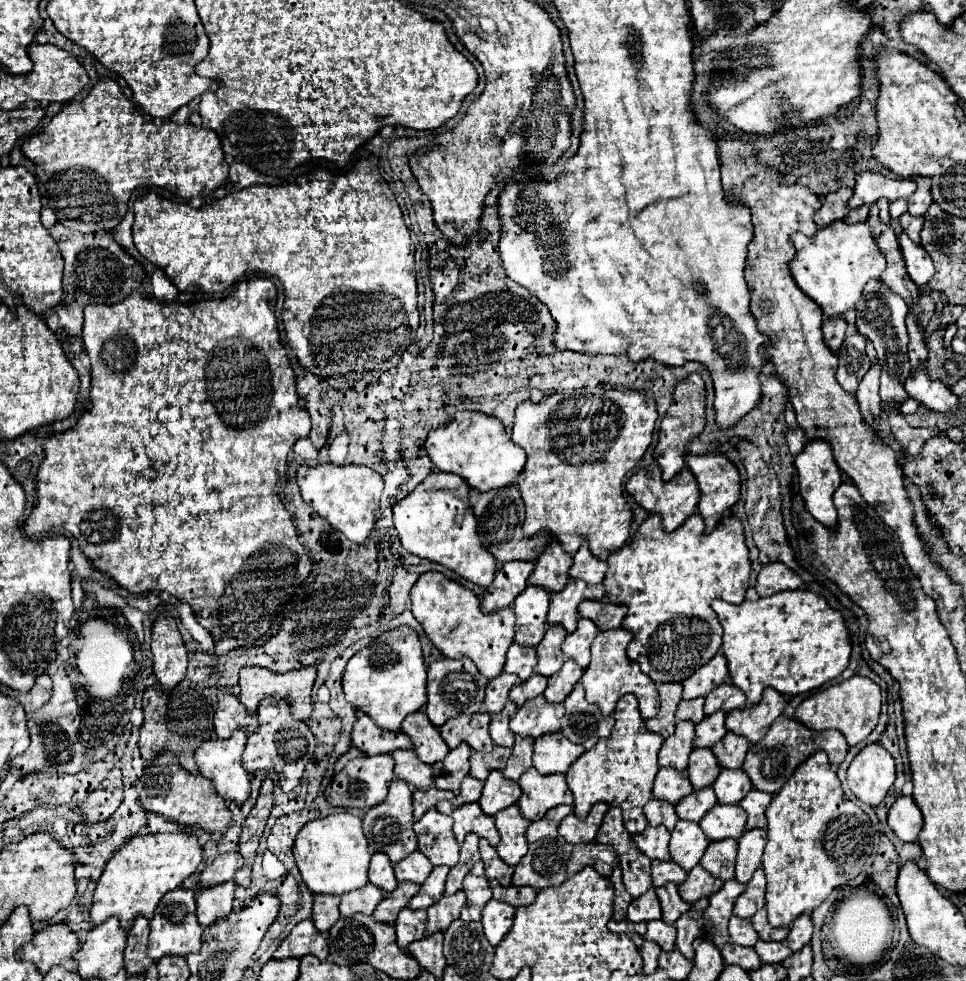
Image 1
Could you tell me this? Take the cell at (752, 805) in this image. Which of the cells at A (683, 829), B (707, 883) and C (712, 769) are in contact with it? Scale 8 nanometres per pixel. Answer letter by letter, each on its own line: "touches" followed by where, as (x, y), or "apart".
A: apart
B: apart
C: apart

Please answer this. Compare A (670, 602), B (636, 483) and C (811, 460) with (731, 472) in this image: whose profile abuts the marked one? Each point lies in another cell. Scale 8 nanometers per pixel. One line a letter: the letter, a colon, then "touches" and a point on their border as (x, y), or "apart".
A: touches (704, 523)
B: touches (697, 484)
C: apart

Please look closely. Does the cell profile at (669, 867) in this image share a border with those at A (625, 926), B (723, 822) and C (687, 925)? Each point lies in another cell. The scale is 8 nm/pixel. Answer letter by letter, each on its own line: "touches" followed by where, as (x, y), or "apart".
A: apart
B: apart
C: apart

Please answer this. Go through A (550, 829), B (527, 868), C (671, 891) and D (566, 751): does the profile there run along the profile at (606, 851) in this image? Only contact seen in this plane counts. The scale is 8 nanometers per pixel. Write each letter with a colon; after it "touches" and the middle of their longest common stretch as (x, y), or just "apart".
A: apart
B: touches (569, 859)
C: apart
D: apart

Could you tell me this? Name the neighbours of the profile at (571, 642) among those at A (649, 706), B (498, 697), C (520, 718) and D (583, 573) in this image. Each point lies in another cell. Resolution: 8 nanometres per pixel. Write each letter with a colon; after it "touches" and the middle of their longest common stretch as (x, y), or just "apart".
A: touches (590, 649)
B: apart
C: apart
D: apart

